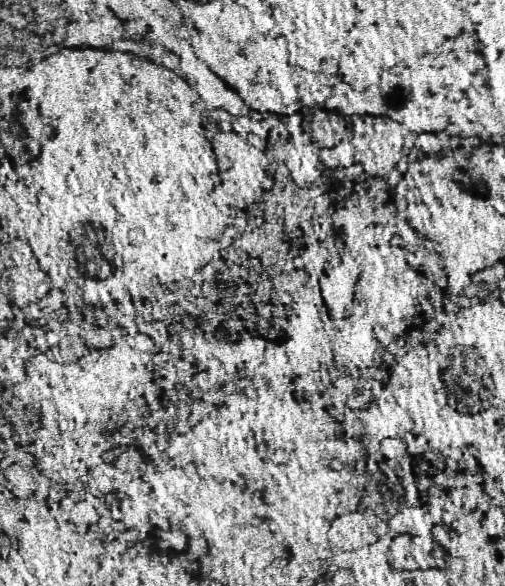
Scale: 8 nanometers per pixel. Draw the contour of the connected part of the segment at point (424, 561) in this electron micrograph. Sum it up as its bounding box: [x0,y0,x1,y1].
[389,534,447,570]

